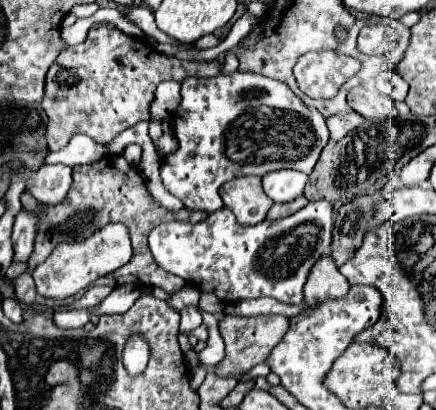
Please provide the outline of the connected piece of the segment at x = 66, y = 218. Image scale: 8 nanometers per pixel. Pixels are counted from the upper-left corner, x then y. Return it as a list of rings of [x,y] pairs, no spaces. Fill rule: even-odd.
[[[106,155],[98,163],[90,165],[78,165],[74,167],[74,183],[70,189],[70,195],[58,205],[40,205],[36,199],[30,199],[30,195],[22,195],[22,207],[30,211],[40,213],[40,227],[34,243],[34,253],[28,259],[28,269],[34,269],[38,261],[44,261],[52,249],[62,241],[78,241],[86,239],[92,231],[98,227],[104,227],[106,223],[124,223],[130,231],[134,255],[128,261],[128,265],[120,267],[118,271],[110,273],[116,279],[116,285],[142,285],[142,287],[160,287],[166,293],[178,291],[184,281],[154,261],[148,249],[148,233],[160,223],[160,221],[172,221],[176,219],[174,211],[166,211],[160,203],[154,203],[152,195],[146,189],[144,179],[140,173],[130,167],[120,155]]]

